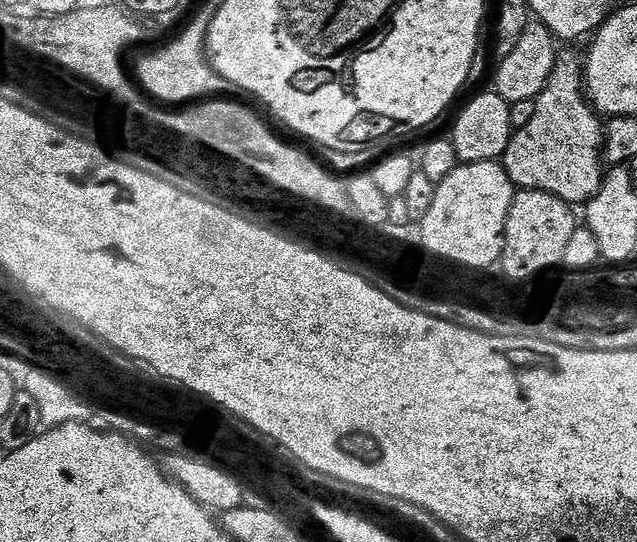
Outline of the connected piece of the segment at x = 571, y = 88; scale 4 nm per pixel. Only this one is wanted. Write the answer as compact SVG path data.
M572 56L557 59L556 68L550 74L550 82L535 99L534 115L526 126L515 129L512 141L502 157L506 174L517 189L542 190L554 194L573 206L583 206L600 189L602 179L602 149L604 147L604 124L595 108L588 103L582 87L582 64Z

